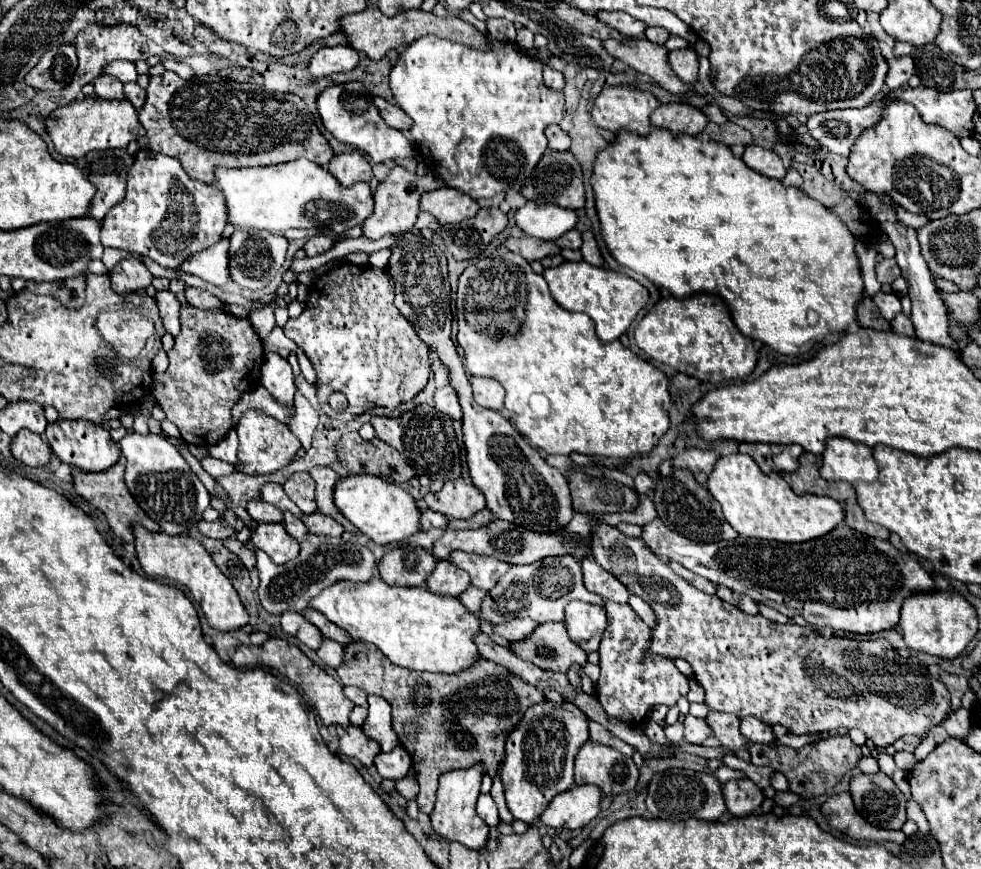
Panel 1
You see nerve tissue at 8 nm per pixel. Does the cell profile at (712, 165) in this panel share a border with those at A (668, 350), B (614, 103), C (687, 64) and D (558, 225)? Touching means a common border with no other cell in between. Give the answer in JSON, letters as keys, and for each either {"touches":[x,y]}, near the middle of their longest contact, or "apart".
{"A":{"touches":[726,306]},"B":{"touches":[634,132]},"C":"apart","D":"apart"}

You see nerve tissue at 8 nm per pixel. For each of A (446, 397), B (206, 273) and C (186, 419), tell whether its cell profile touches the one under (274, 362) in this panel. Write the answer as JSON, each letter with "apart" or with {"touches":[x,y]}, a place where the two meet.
{"A":"apart","B":"apart","C":{"touches":[260,367]}}

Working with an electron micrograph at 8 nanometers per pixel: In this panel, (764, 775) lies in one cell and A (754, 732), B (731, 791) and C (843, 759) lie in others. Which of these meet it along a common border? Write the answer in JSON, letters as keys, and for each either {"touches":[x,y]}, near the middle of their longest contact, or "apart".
{"A":"apart","B":{"touches":[754,783]},"C":{"touches":[762,765]}}

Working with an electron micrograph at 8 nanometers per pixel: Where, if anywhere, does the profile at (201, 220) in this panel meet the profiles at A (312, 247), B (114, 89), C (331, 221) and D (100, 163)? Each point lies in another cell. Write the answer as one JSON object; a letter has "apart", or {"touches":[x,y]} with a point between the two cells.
{"A":"apart","B":"apart","C":{"touches":[224,200]},"D":{"touches":[125,189]}}

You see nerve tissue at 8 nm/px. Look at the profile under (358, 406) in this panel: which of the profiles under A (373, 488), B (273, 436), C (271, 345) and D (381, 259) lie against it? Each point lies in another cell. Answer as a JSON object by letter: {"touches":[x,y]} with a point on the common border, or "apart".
{"A":"apart","B":"apart","C":{"touches":[289,338]},"D":{"touches":[375,269]}}

